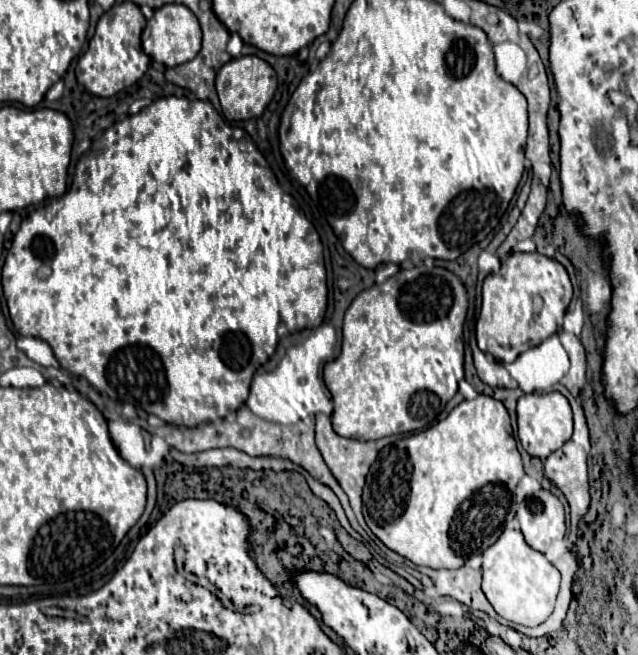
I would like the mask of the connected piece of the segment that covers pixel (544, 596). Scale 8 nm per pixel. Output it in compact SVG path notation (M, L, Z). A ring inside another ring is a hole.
M505 529L497 543L483 553L483 593L493 609L513 623L525 627L541 625L553 613L559 581L561 575L555 565L551 565L543 553L531 549L517 529Z

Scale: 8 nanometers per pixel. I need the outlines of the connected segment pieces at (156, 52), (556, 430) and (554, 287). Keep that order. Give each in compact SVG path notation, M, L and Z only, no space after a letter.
M177 3L163 5L155 9L155 15L147 21L146 27L142 33L143 51L153 61L165 65L165 67L175 67L185 61L191 61L199 49L201 49L201 27L197 17L185 7Z
M553 391L553 393L531 393L523 395L517 401L517 435L521 439L523 449L539 459L545 459L559 447L563 447L573 435L573 415L569 401Z
M513 253L497 273L489 275L483 281L483 307L477 319L477 343L483 353L491 353L501 363L513 363L523 351L537 347L541 341L551 337L559 321L565 315L565 309L571 301L573 287L569 275L561 263L549 259L541 253Z

